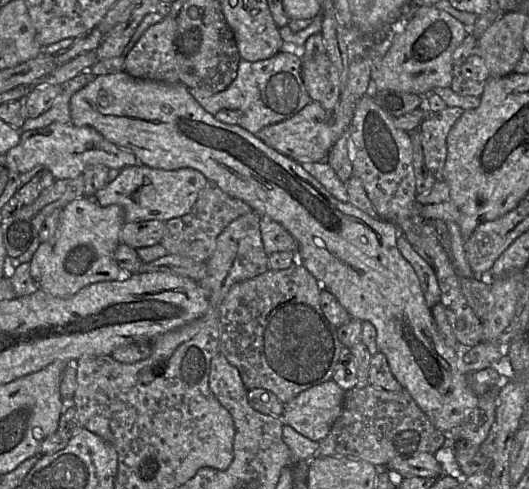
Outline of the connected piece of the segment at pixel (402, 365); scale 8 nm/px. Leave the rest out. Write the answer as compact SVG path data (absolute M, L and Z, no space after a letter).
M128 73L107 74L98 76L94 81L88 83L78 90L70 99L70 114L72 124L78 127L90 126L101 133L108 141L118 147L132 152L138 162L145 166L161 170L177 170L181 168L192 168L202 173L208 181L214 182L227 195L239 199L248 204L253 211L261 216L266 216L281 224L296 240L298 244L297 261L321 284L322 288L333 294L339 303L347 310L350 317L361 322L368 321L376 329L376 343L378 350L382 352L388 361L388 365L394 377L401 384L403 389L409 392L421 410L428 416L431 423L437 430L446 433L459 426L478 407L479 396L473 392L469 385L469 374L464 373L462 352L464 348L449 346L438 330L431 309L427 306L419 279L409 264L402 256L397 247L398 228L391 222L380 218L372 218L349 202L344 203L333 197L312 175L304 170L301 165L266 146L255 135L246 131L238 125L227 125L217 121L213 115L206 112L189 94L189 89L182 83L167 84L164 82L137 79Z

